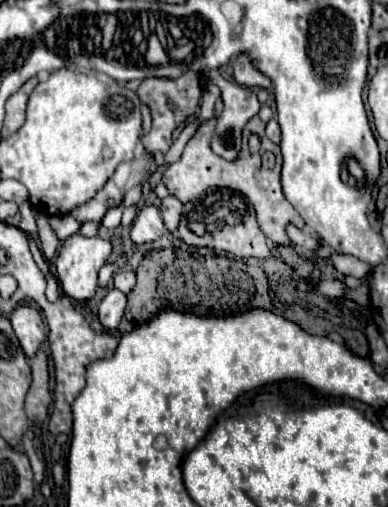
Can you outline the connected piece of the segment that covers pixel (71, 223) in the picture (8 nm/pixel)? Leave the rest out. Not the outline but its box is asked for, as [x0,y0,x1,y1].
[50,214,82,240]

